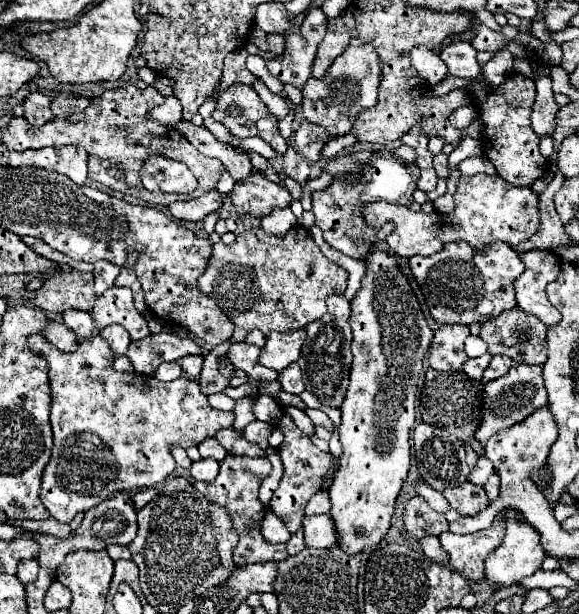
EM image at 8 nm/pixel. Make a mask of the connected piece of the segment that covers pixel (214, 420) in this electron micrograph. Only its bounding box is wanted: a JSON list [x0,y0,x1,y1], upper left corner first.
[27,333,235,523]

